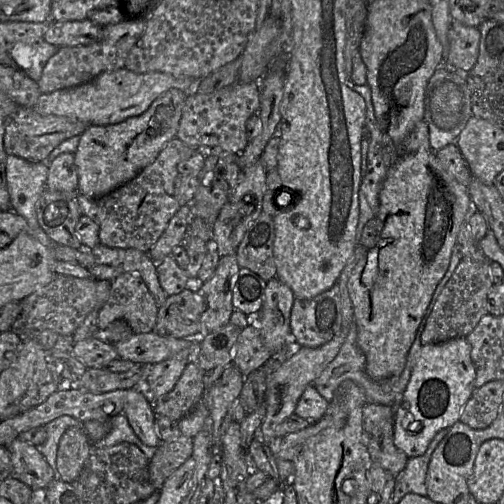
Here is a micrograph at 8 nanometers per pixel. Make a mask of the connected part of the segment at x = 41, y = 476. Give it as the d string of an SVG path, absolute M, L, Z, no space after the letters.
M15 439L5 448L10 454L12 463L10 478L21 481L32 490L45 489L56 479L54 470L33 445Z

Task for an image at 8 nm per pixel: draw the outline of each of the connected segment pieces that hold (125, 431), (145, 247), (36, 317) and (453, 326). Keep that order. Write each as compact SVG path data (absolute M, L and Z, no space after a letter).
M118 414L110 418L111 430L100 441L92 443L92 451L119 445L121 443L131 443L138 446L146 455L149 461L156 453L158 447L144 445L129 425L124 414Z
M174 137L152 164L110 193L99 198L88 198L77 192L82 216L91 218L99 226L100 244L109 248L136 249L148 253L181 207L174 194L175 181L179 175L178 164L196 152L198 147L188 146Z
M55 274L52 281L20 300L21 315L12 329L22 331L53 330L59 335L73 335L87 315L99 309L109 298L111 282L97 279L80 279Z
M462 259L448 280L427 319L421 333L422 346L439 344L450 339L466 337L488 313L487 295L494 285L491 278L491 261L483 259Z

